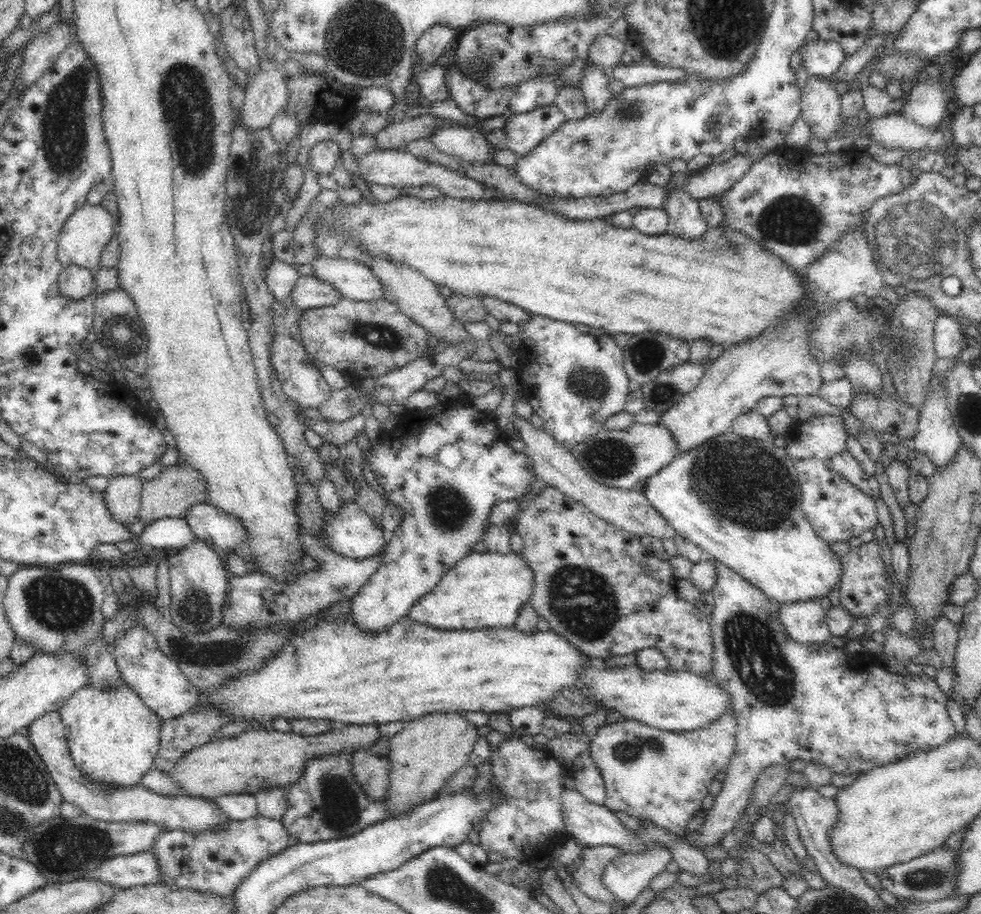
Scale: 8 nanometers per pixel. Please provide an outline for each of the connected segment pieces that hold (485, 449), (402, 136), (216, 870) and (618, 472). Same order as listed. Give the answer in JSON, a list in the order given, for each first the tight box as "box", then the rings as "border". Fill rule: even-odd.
[{"box":[351,399,537,634],"border":[[[451,399],[440,402],[435,407],[418,410],[420,430],[406,430],[397,426],[394,432],[384,432],[376,440],[375,451],[368,452],[366,458],[372,465],[372,471],[390,504],[404,508],[404,519],[396,531],[390,534],[384,560],[361,590],[351,598],[351,618],[356,628],[363,634],[382,634],[400,618],[407,616],[414,602],[434,590],[440,577],[452,568],[458,560],[471,552],[472,546],[482,540],[486,532],[486,520],[492,506],[498,502],[517,501],[522,494],[537,484],[537,476],[532,462],[523,453],[512,451],[508,447],[509,437],[494,425],[494,413],[482,413],[476,410],[476,402],[465,399]],[[444,444],[458,444],[463,462],[455,470],[448,470],[437,460],[437,450]]]},{"box":[376,116,454,149],"border":[[[420,116],[413,120],[405,120],[396,124],[389,124],[376,134],[377,142],[381,148],[396,149],[402,144],[416,140],[416,138],[426,137],[434,126],[440,124],[454,124],[449,120],[431,118],[430,116]]]},{"box":[149,816,292,898],"border":[[[255,816],[248,820],[232,820],[224,830],[220,832],[200,832],[200,834],[188,834],[181,830],[172,832],[162,831],[156,837],[149,852],[153,854],[157,874],[159,877],[155,884],[163,884],[170,890],[193,890],[200,894],[228,898],[233,896],[237,886],[254,870],[254,867],[264,859],[273,857],[284,850],[292,842],[290,834],[284,828],[281,819],[271,819],[263,816]]]},{"box":[570,420,679,491],"border":[[[660,420],[655,424],[634,421],[624,430],[604,429],[570,451],[578,459],[579,465],[591,472],[595,480],[598,478],[599,482],[607,486],[630,491],[639,489],[647,478],[657,474],[679,456],[676,437],[672,435],[670,427],[660,423]]]}]

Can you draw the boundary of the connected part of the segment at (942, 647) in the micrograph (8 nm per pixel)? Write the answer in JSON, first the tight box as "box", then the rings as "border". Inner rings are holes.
{"box":[931,614,959,670],"border":[[[942,614],[934,619],[931,630],[934,635],[935,649],[941,656],[943,666],[954,670],[954,666],[956,666],[954,660],[956,658],[959,625],[950,621],[946,615]]]}

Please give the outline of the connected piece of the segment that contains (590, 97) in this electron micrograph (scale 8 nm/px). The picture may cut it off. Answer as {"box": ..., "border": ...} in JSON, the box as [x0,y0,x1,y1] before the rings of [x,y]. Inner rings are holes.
{"box":[579,61,611,114],"border":[[[590,61],[579,78],[579,88],[584,93],[586,106],[590,114],[602,112],[603,106],[610,100],[611,75],[600,64]]]}

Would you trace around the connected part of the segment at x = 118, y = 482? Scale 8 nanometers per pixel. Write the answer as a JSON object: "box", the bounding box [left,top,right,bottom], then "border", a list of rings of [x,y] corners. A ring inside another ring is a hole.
{"box":[102,475,144,531],"border":[[[138,475],[117,477],[108,481],[108,488],[104,490],[102,501],[108,514],[116,523],[124,525],[128,531],[131,531],[139,520],[144,483],[138,479]]]}

